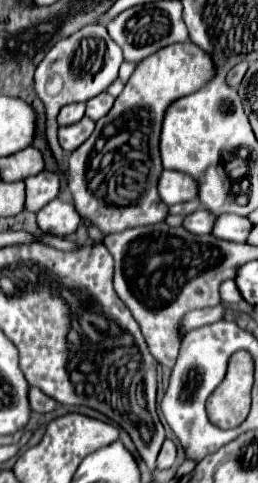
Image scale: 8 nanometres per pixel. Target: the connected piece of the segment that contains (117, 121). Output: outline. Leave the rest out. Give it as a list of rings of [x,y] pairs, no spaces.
[[[192,41],[168,45],[158,53],[146,57],[136,65],[130,81],[126,83],[124,91],[118,95],[112,111],[96,121],[96,129],[72,155],[68,161],[68,189],[74,197],[74,207],[80,213],[82,221],[90,221],[98,227],[104,235],[120,233],[130,227],[140,225],[154,225],[164,223],[168,217],[168,205],[158,195],[158,179],[164,171],[160,159],[160,133],[162,133],[162,119],[170,103],[180,97],[192,95],[192,91],[202,89],[208,79],[216,75],[216,65],[212,57],[202,51]]]

